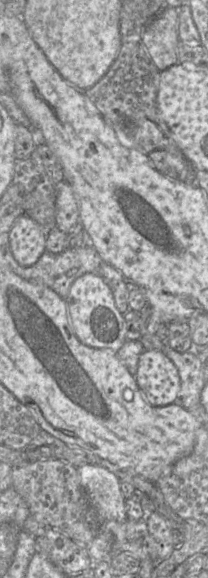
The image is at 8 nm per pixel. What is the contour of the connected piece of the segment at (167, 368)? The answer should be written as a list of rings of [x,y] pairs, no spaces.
[[[145,349],[134,375],[146,401],[156,407],[176,402],[180,391],[180,376],[175,364],[158,350]]]

